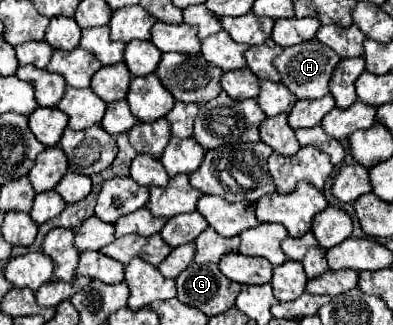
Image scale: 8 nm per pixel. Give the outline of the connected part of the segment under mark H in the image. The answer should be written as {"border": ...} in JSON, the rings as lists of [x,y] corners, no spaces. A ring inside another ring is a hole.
{"border":[[[308,40],[296,46],[288,46],[284,48],[284,52],[276,58],[276,68],[282,76],[282,84],[296,96],[296,98],[306,98],[306,100],[316,100],[326,96],[328,90],[328,82],[332,76],[334,66],[340,62],[340,56],[334,54],[334,50],[330,50],[328,46],[324,46],[318,40]]]}

